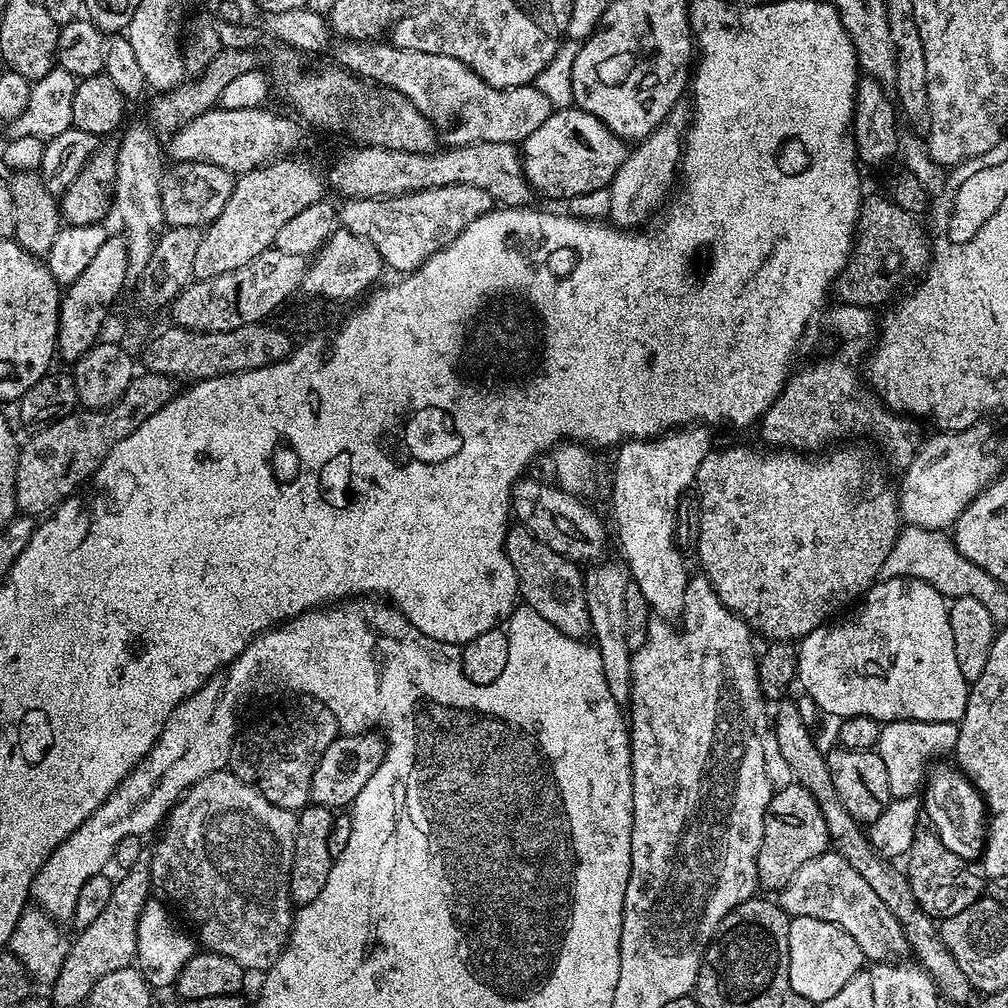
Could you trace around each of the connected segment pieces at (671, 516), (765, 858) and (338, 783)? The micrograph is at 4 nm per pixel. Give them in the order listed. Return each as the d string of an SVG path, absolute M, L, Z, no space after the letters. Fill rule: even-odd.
M704 426L693 428L696 428L693 432L676 430L650 440L631 439L615 449L616 465L612 468L612 520L616 523L616 536L624 551L622 559L628 566L631 583L636 584L642 594L646 594L649 609L665 622L672 622L675 616L677 619L683 613L684 592L688 589L690 579L689 573L684 573L684 560L676 549L675 506L678 496L695 482L698 466L710 450L709 429Z
M793 783L790 786L773 791L772 801L764 815L762 826L762 846L758 850L756 863L756 879L759 887L779 890L794 878L795 872L810 858L818 858L822 853L829 851L830 841L826 830L826 820L818 802L801 784Z
M376 730L337 735L336 740L326 746L326 754L322 754L314 770L311 803L333 810L351 806L358 798L362 786L370 782L374 770L378 770L378 766L384 761L385 747L383 735Z

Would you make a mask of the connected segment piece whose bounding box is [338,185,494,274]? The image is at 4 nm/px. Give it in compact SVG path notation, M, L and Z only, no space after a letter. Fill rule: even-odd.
M446 185L441 188L422 189L420 192L408 192L403 196L388 196L384 199L345 199L344 209L338 212L339 223L343 231L351 234L369 245L376 247L376 252L396 271L396 274L407 274L414 271L423 260L429 260L440 248L446 247L470 222L482 218L493 211L494 201L486 190L470 185Z

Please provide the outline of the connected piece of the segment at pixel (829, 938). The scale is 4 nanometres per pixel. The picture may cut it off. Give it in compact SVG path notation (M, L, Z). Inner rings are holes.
M794 916L788 922L788 957L790 958L790 986L802 998L806 998L814 1006L826 1002L826 998L834 998L854 974L858 974L865 967L866 958L846 934L838 926L826 922L822 918L806 918Z

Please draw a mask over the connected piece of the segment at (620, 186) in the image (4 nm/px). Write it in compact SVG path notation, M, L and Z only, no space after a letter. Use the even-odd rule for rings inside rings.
M681 98L666 114L663 122L629 151L628 157L624 159L622 166L614 174L611 184L608 185L610 210L607 219L617 228L639 229L661 207L665 199L664 194L672 182L672 175L675 172L677 175L678 165L682 160L682 133L689 124L690 104L689 101L687 104L687 99Z

